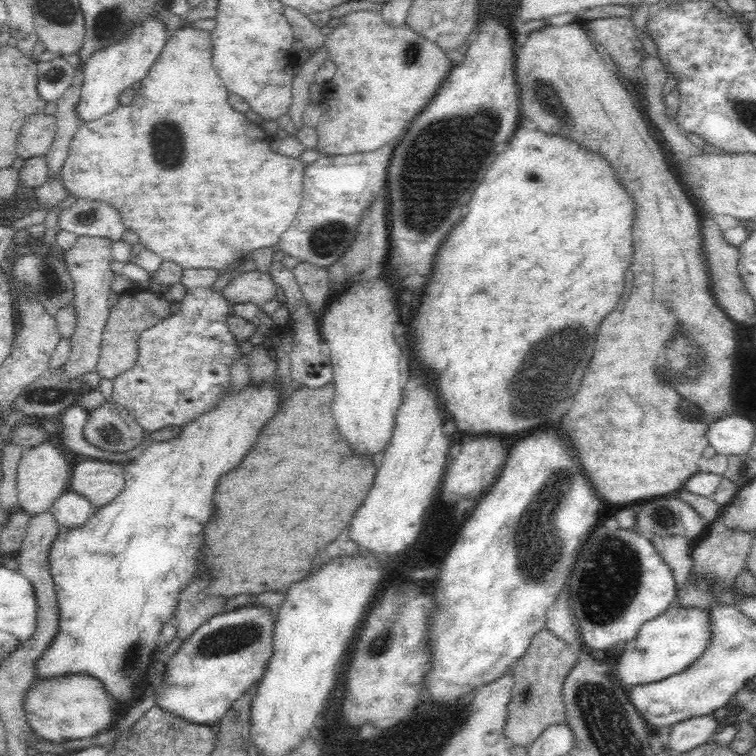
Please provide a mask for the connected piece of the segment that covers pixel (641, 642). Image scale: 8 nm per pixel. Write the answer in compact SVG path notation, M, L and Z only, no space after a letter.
M670 606L654 620L648 620L638 636L636 636L636 650L622 652L616 658L612 678L622 688L634 688L638 684L650 684L658 680L666 680L678 672L690 668L710 646L712 642L712 626L710 626L710 608L696 608L696 606Z

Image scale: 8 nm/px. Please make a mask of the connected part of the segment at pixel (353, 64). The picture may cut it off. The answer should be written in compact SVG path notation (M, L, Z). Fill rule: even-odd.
M358 10L342 18L344 24L340 28L334 28L334 32L328 34L324 42L330 60L336 64L336 74L324 86L326 96L320 100L322 118L316 128L316 150L322 156L354 156L362 152L374 152L378 148L384 148L386 144L392 144L412 124L412 118L418 116L430 104L430 100L434 100L450 70L454 68L454 64L446 58L438 44L416 34L406 24L390 28L388 24L384 24L382 12Z

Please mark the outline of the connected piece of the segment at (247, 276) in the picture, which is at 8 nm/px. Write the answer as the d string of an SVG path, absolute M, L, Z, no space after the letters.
M260 270L238 272L236 280L224 288L224 298L228 298L232 306L254 304L260 308L278 300L278 288L270 274L264 274Z

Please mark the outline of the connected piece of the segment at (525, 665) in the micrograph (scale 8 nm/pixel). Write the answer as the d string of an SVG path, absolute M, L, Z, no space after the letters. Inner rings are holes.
M548 628L534 634L526 654L512 664L514 672L514 690L508 702L508 718L504 724L504 736L512 742L512 746L528 748L534 740L546 732L552 724L566 724L566 704L562 696L562 686L566 674L582 656L582 650L572 650L564 640L554 636Z

